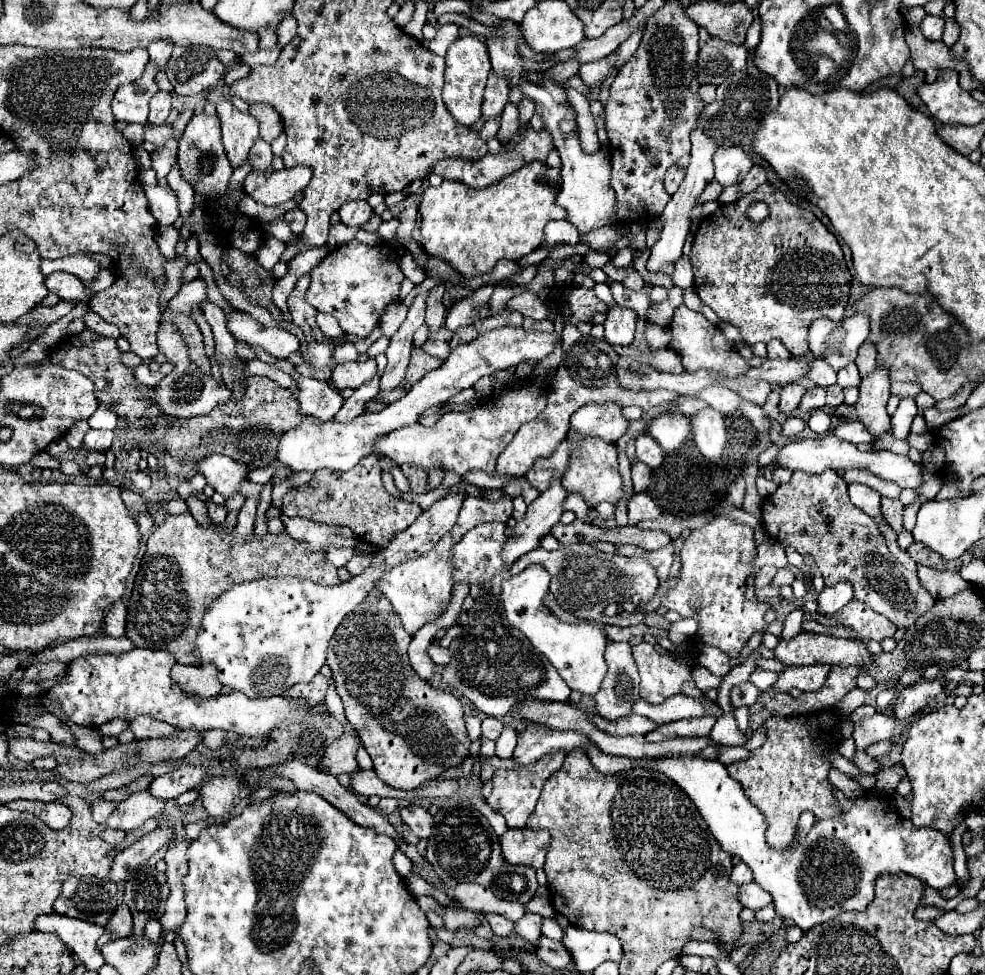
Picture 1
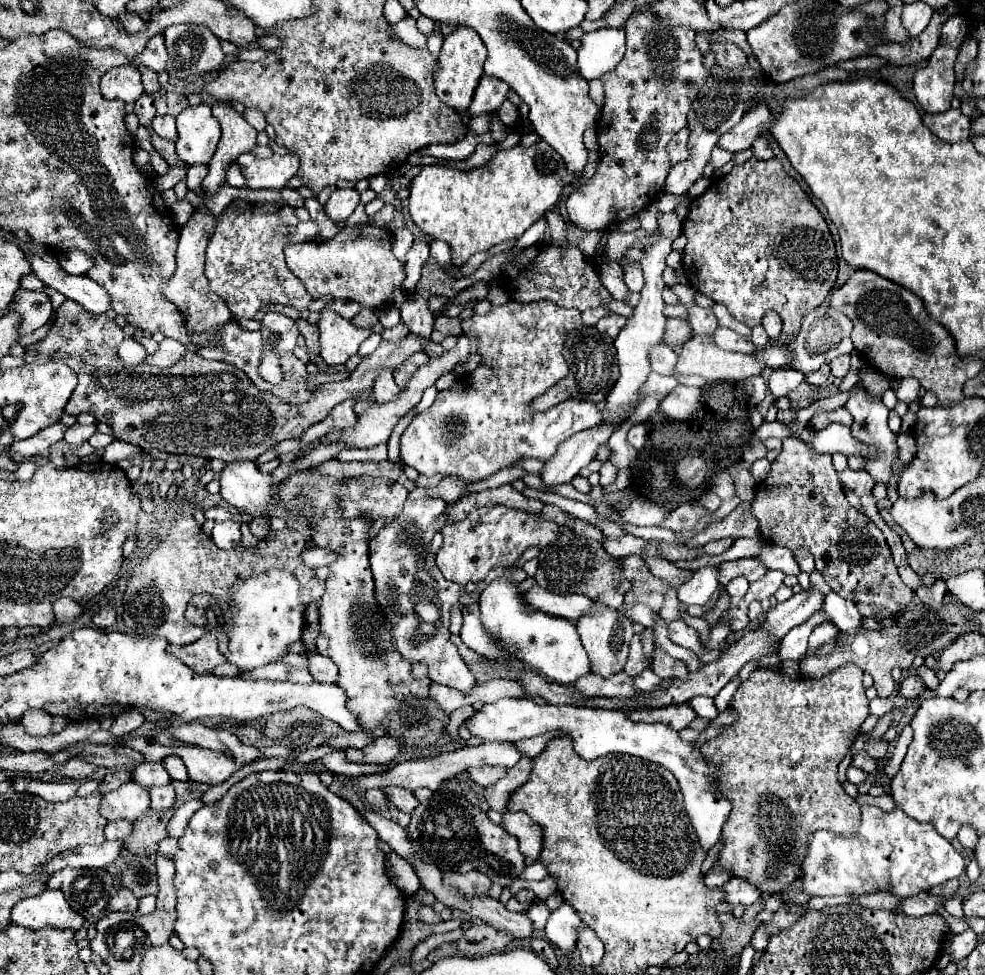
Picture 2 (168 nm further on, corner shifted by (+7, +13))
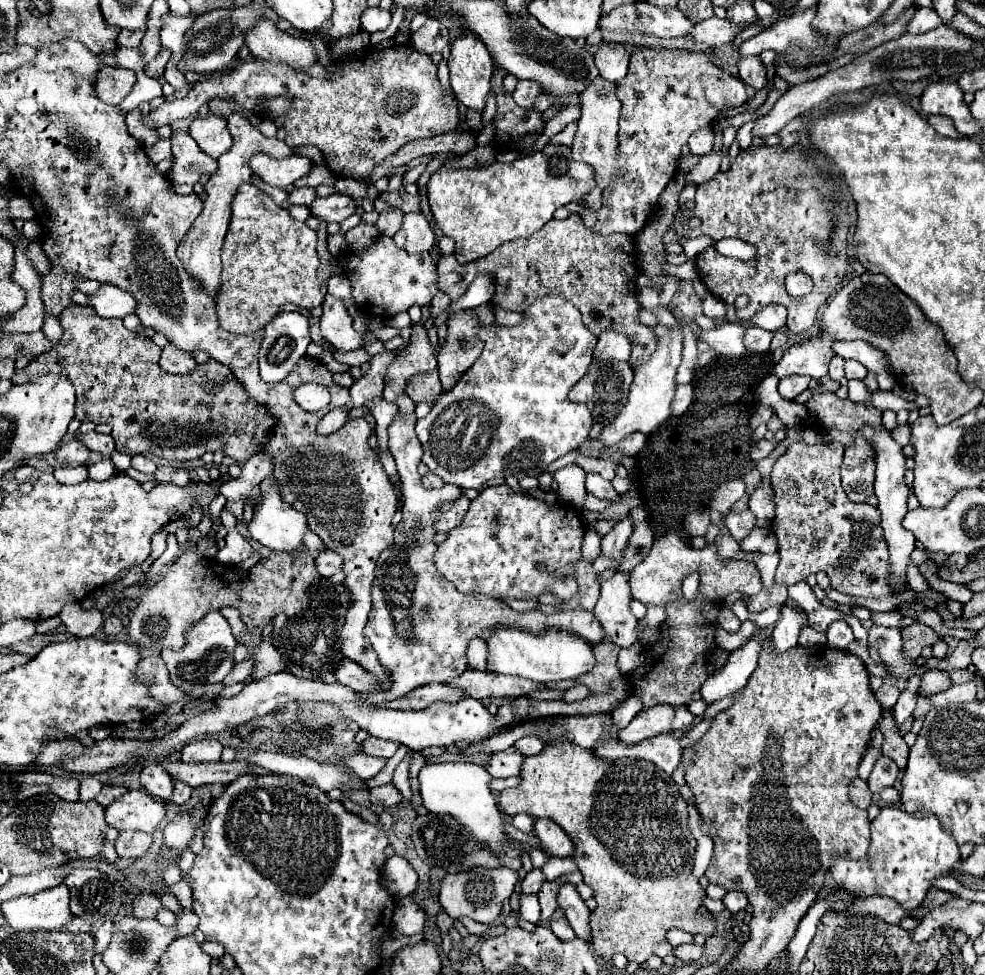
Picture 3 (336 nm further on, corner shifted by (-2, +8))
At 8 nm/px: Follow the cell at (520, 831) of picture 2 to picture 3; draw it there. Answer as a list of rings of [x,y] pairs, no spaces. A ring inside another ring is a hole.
[[[537,818],[533,826],[533,836],[537,836],[541,850],[545,850],[549,856],[565,858],[573,854],[573,842],[567,838],[567,834],[551,820]]]

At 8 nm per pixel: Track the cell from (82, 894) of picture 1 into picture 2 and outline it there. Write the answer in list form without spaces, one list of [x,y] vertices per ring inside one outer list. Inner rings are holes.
[[[60,869],[48,883],[50,889],[60,889],[70,907],[82,917],[96,917],[106,909],[110,899],[112,877],[106,869]]]

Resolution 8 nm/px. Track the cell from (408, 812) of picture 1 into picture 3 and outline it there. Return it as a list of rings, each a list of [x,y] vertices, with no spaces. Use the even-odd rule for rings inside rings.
[[[393,784],[371,788],[371,802],[375,802],[375,804],[383,804],[385,808],[391,808],[391,806],[399,806],[401,800],[403,800],[403,796]]]

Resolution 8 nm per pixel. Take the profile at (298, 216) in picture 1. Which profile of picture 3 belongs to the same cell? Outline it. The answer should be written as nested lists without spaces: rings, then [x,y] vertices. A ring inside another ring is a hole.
[[[295,188],[289,192],[289,202],[291,204],[301,204],[301,206],[311,206],[311,202],[317,198],[315,188]]]

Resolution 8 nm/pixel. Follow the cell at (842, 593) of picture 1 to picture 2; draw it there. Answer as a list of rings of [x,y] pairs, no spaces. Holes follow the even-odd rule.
[[[812,587],[810,591],[792,595],[788,601],[772,607],[766,613],[764,623],[760,627],[766,633],[782,639],[792,627],[802,625],[814,611],[818,611],[822,607],[822,603],[824,603],[824,595],[816,587]]]

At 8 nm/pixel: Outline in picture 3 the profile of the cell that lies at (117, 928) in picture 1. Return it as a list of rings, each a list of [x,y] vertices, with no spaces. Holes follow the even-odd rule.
[[[141,892],[133,900],[133,916],[137,916],[137,918],[155,918],[159,908],[161,908],[161,902],[151,892]]]

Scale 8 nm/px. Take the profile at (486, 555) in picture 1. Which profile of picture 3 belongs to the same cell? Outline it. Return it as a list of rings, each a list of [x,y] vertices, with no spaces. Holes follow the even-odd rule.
[[[507,484],[485,488],[479,498],[475,498],[467,510],[465,520],[449,532],[447,540],[439,544],[435,552],[435,566],[439,572],[455,584],[459,592],[477,592],[489,598],[537,598],[543,590],[551,590],[561,600],[571,600],[577,592],[577,582],[571,576],[571,566],[581,558],[581,542],[585,534],[585,524],[579,518],[577,510],[571,504],[549,506],[543,500],[533,496],[515,494]],[[537,564],[545,564],[541,572]],[[569,572],[567,580],[557,578],[559,574]]]

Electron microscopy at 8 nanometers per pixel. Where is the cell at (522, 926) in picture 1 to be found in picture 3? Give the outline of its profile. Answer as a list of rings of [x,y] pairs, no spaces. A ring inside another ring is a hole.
[[[531,870],[531,872],[523,878],[523,882],[521,882],[523,894],[537,894],[537,892],[541,890],[543,882],[545,882],[545,878],[543,878],[541,870]]]

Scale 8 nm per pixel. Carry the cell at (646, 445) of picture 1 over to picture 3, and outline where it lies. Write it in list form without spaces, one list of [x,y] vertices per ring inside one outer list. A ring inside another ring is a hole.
[[[635,432],[635,434],[627,436],[625,440],[621,440],[621,442],[615,446],[615,450],[623,450],[623,452],[635,456],[635,454],[641,452],[641,448],[645,446],[645,442],[647,442],[647,436],[641,434],[641,432]]]

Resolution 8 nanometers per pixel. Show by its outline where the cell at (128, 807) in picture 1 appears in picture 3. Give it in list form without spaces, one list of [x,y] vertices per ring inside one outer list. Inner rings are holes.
[[[129,790],[105,810],[105,822],[117,830],[141,830],[151,834],[165,816],[165,804],[153,796]]]

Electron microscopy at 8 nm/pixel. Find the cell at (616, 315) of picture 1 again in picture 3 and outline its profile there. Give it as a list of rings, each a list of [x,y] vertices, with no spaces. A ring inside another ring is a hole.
[[[605,330],[599,334],[599,342],[595,346],[595,358],[599,360],[629,360],[631,356],[631,340],[615,330]]]

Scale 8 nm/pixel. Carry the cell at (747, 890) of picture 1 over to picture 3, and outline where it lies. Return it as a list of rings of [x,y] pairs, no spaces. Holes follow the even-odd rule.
[[[727,892],[727,896],[723,898],[723,904],[731,914],[735,914],[739,910],[745,910],[749,902],[747,902],[747,896],[743,892]]]

